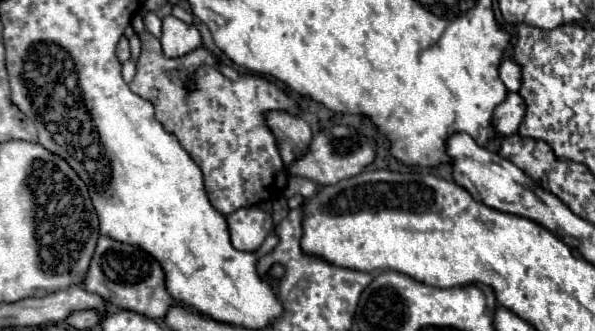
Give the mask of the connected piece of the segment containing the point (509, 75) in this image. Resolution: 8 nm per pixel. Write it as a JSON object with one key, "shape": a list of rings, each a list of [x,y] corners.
{"shape":[[[515,60],[501,62],[499,74],[509,92],[517,92],[521,88],[521,68],[519,68],[519,64],[515,64]]]}

